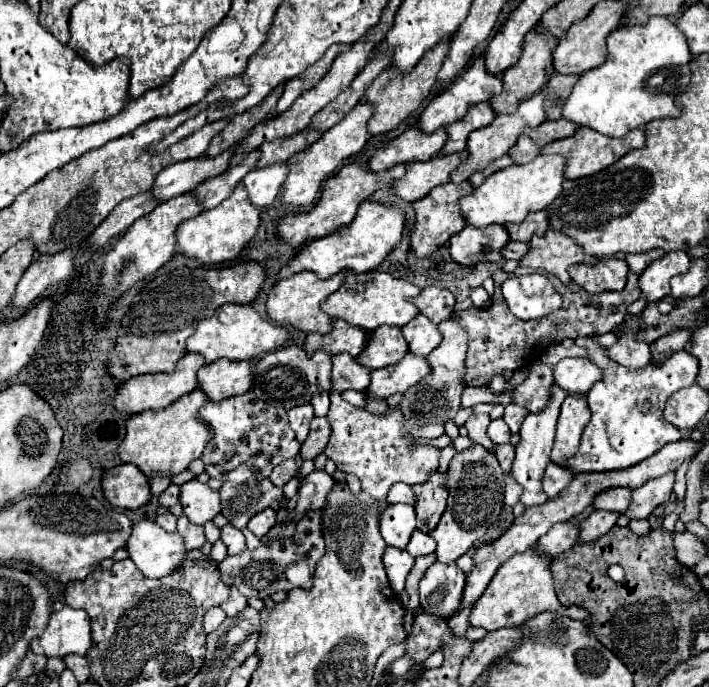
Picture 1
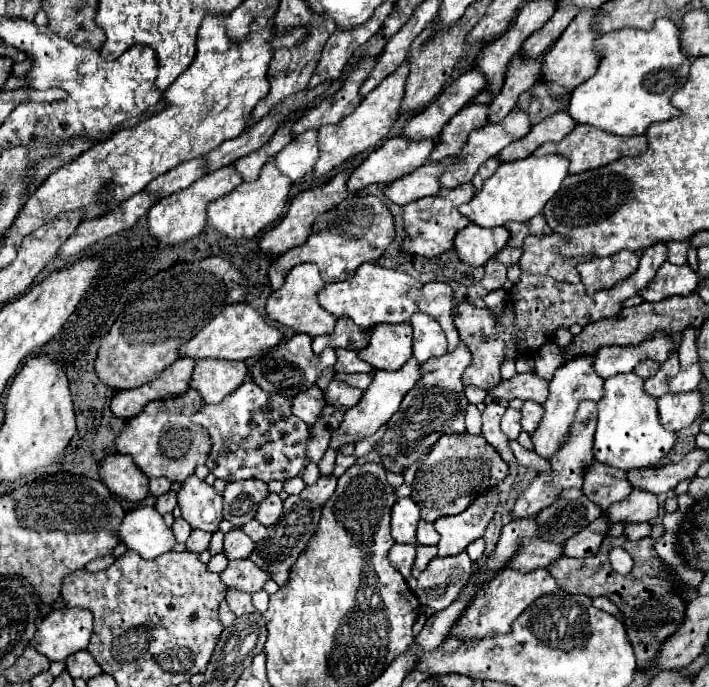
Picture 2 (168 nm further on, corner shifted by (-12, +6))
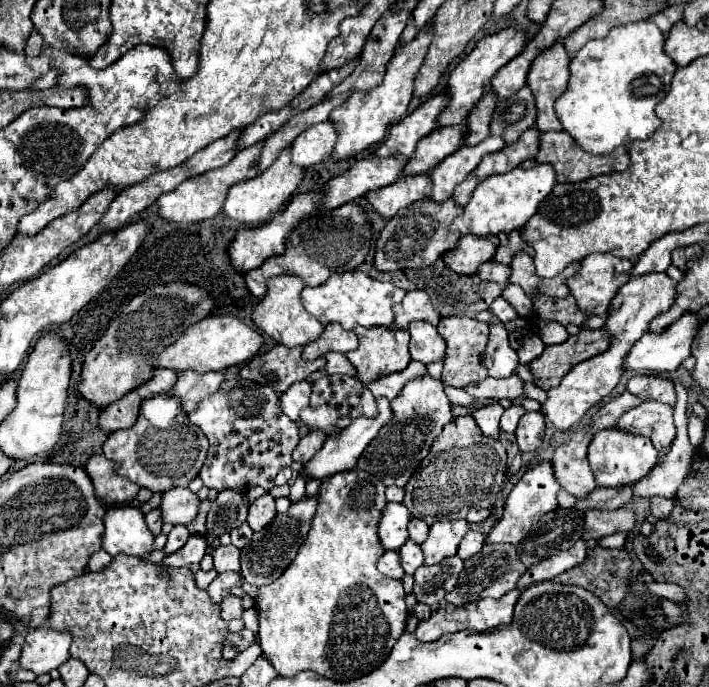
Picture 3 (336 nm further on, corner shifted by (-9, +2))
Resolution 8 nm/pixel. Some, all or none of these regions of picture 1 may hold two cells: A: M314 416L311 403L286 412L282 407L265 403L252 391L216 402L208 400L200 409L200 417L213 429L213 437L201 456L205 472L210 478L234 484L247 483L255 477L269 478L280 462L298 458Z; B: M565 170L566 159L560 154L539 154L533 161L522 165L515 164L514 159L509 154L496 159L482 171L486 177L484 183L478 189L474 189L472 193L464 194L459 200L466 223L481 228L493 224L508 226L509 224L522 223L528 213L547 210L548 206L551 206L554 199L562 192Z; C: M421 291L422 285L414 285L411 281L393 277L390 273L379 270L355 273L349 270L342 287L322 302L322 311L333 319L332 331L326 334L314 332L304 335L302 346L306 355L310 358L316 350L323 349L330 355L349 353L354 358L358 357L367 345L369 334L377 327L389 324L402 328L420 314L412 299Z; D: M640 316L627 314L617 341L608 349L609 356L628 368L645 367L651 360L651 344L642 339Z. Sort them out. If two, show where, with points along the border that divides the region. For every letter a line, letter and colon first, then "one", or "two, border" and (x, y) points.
A: two, border (287, 412), (289, 427), (296, 440), (301, 443)
B: two, border (515, 164), (493, 172), (487, 178)
C: two, border (333, 320), (335, 318), (343, 318), (369, 333)
D: one

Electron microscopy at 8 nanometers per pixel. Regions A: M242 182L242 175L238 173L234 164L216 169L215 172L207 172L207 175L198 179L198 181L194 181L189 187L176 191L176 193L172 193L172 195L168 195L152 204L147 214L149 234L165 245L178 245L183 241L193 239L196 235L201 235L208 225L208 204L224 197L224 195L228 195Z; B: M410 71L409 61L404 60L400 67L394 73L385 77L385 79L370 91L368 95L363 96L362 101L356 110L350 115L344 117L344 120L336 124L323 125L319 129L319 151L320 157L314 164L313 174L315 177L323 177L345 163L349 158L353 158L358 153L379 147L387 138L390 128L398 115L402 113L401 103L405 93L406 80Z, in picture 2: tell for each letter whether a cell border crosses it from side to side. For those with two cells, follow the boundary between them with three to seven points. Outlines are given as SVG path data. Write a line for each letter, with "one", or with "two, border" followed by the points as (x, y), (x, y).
A: one
B: one

